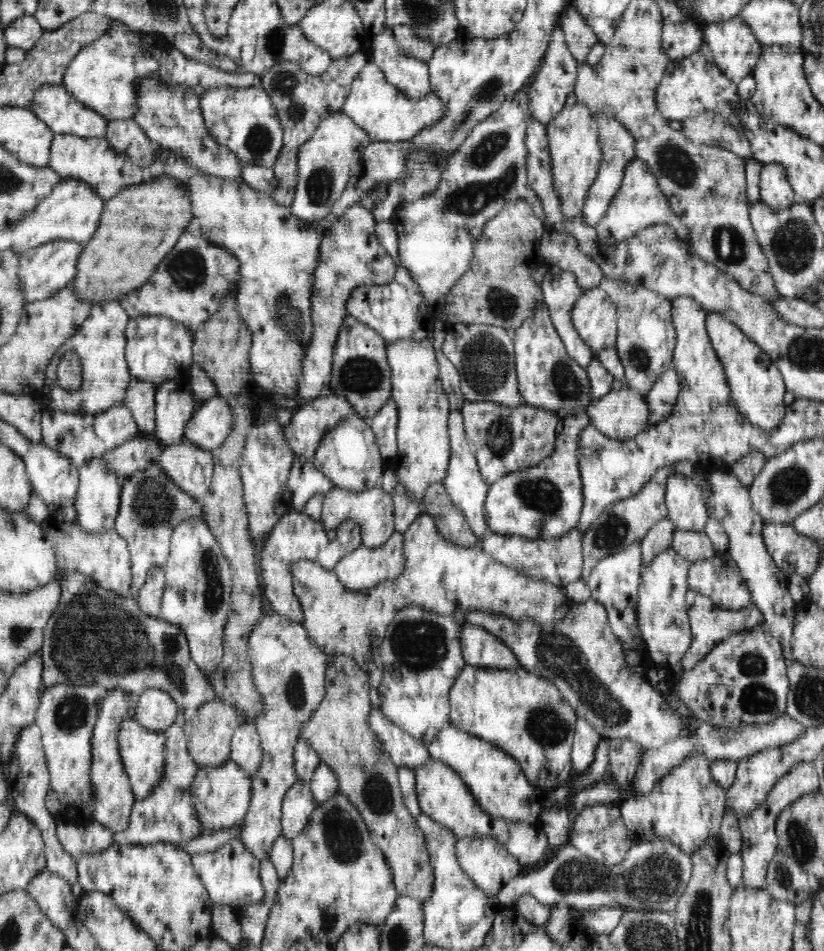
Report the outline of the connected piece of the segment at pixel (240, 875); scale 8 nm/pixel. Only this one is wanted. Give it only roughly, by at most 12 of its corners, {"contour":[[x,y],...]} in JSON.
{"contour":[[239,837],[191,861],[213,905],[261,903],[260,860]]}

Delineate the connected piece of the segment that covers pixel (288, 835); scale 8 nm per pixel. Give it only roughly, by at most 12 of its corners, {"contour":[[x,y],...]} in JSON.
{"contour":[[296,780],[282,798],[286,841],[302,834],[316,808],[311,786]]}

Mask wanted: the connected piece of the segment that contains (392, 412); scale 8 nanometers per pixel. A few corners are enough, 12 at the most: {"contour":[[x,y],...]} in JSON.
{"contour":[[388,399],[369,422],[382,458],[397,453],[398,408]]}

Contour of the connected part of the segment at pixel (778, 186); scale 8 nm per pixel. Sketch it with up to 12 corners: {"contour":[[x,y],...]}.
{"contour":[[762,163],[760,201],[787,209],[798,201],[787,171]]}

